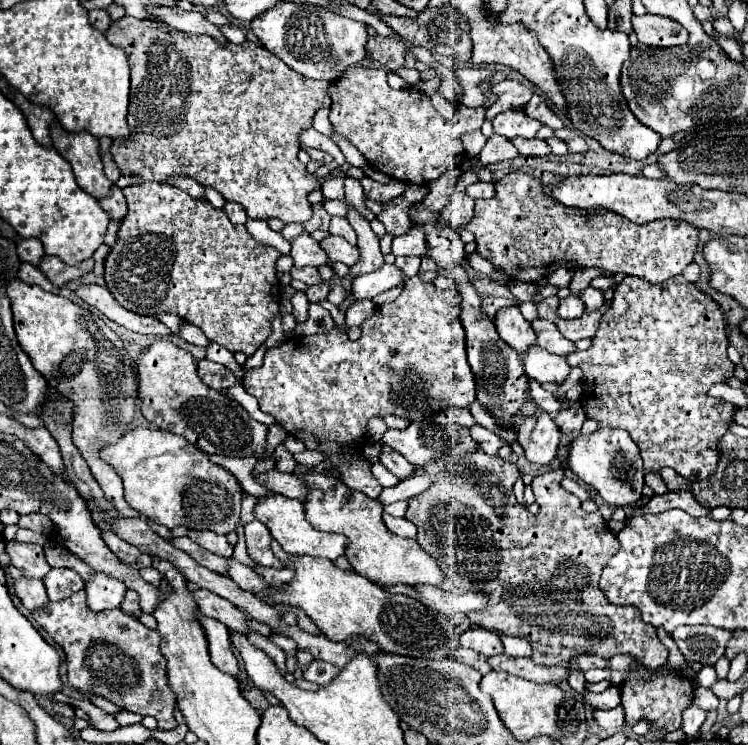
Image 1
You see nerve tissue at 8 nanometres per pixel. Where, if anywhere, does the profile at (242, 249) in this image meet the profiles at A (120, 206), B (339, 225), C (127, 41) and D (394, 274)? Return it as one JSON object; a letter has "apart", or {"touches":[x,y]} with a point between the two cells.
{"A":{"touches":[127,205]},"B":"apart","C":{"touches":[155,180]},"D":"apart"}

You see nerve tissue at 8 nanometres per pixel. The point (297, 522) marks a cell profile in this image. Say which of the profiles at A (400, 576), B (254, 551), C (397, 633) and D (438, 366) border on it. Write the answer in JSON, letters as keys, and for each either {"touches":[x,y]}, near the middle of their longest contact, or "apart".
{"A":{"touches":[323,531]},"B":{"touches":[267,526]},"C":{"touches":[316,557]},"D":"apart"}

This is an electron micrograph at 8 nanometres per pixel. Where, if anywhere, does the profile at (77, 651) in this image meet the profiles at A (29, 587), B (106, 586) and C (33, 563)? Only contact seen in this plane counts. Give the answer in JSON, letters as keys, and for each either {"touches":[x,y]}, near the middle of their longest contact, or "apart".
{"A":{"touches":[42,608]},"B":{"touches":[92,609]},"C":"apart"}

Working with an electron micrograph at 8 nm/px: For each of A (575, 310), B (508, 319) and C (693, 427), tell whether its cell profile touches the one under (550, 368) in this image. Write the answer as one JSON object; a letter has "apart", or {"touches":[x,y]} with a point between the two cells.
{"A":"apart","B":{"touches":[529,349]},"C":{"touches":[568,362]}}

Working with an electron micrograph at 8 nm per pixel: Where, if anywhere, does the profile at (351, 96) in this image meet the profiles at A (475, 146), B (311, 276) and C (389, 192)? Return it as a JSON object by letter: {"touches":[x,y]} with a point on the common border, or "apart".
{"A":{"touches":[461,139]},"B":"apart","C":{"touches":[400,181]}}

